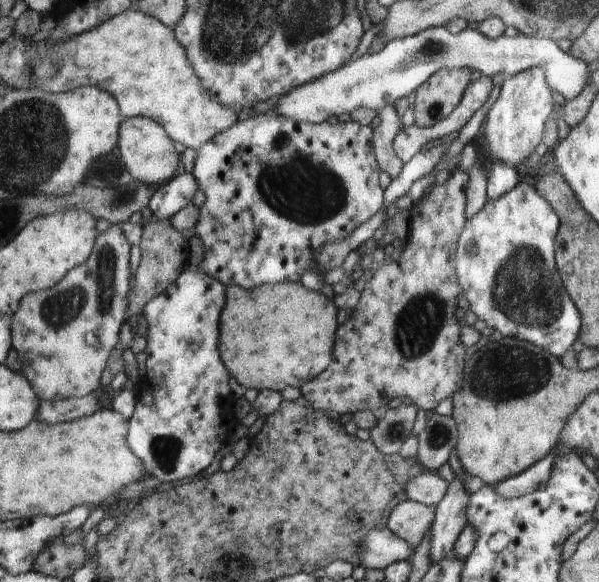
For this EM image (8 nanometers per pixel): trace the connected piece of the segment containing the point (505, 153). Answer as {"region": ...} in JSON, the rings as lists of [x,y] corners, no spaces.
{"region":[[[541,67],[506,77],[497,101],[493,103],[484,119],[483,146],[491,161],[501,161],[511,167],[519,166],[519,163],[525,161],[541,143],[541,137],[544,137],[543,125],[547,125],[547,117],[551,115],[551,111],[553,91]]]}

